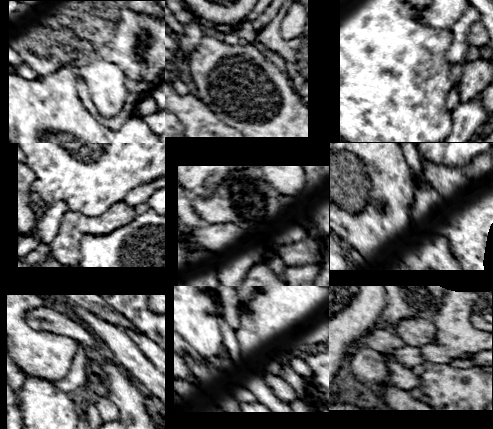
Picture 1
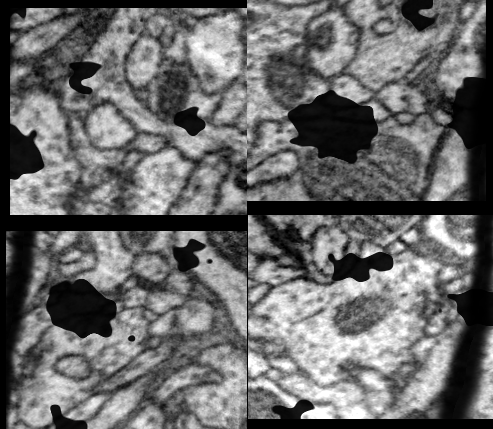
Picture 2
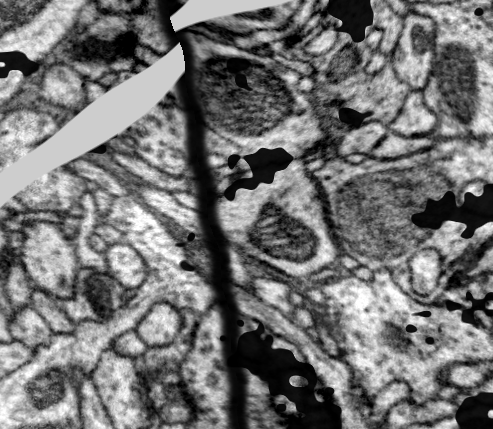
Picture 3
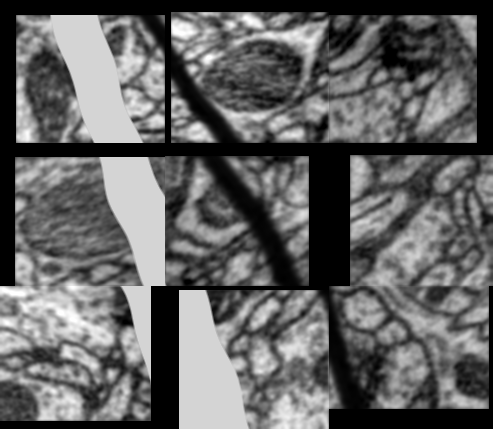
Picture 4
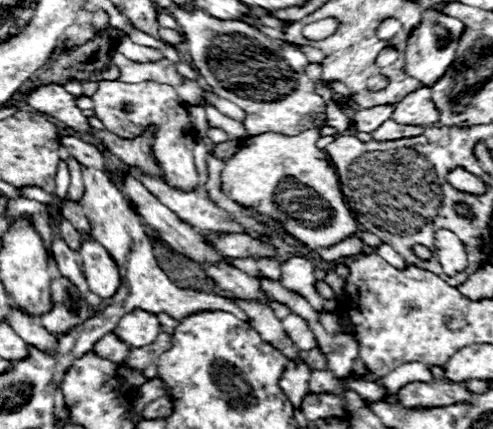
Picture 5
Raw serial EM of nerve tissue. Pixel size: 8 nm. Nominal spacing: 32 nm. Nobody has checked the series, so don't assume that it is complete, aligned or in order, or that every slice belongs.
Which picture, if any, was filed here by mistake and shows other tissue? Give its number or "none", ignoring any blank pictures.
none

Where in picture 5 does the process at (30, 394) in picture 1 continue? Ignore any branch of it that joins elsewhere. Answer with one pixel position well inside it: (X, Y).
(23, 267)

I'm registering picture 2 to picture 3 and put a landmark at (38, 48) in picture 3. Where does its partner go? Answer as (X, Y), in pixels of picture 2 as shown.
(219, 288)

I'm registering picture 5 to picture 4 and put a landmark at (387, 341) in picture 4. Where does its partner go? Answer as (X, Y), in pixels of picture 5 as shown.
(111, 358)

